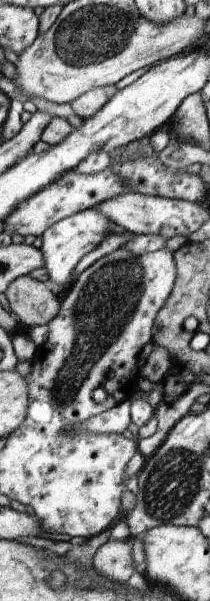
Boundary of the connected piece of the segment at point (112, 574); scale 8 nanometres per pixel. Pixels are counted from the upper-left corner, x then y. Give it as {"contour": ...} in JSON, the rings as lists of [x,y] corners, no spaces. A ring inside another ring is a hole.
{"contour":[[[132,538],[108,540],[98,548],[93,557],[93,569],[100,578],[108,578],[114,584],[124,584],[130,579],[135,571]]]}

